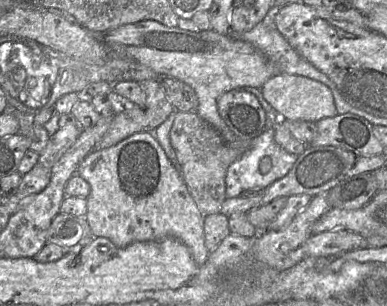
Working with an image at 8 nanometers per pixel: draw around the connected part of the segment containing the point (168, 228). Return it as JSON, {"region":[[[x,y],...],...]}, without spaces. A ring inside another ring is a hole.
{"region":[[[141,131],[116,145],[92,150],[78,166],[77,175],[90,185],[85,218],[94,237],[106,237],[117,247],[135,242],[155,241],[173,237],[191,251],[194,261],[203,265],[210,251],[205,245],[204,217],[183,180],[178,168],[170,161],[152,131]]]}

